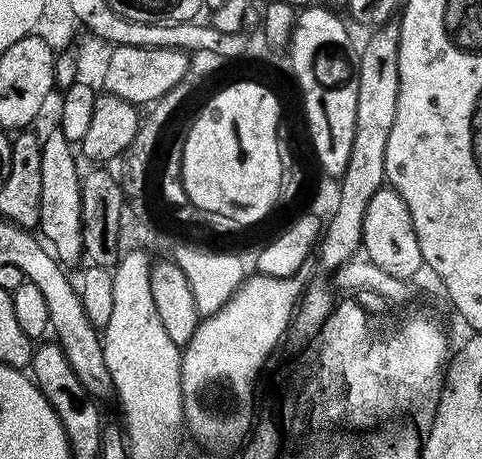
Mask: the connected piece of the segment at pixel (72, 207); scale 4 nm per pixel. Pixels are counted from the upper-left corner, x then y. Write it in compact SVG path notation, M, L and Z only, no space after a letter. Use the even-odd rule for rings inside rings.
M59 126L41 141L41 201L39 203L39 231L50 240L56 259L66 270L73 270L84 255L84 226L81 218L82 176L78 174L75 151ZM74 152L74 154L73 154Z

